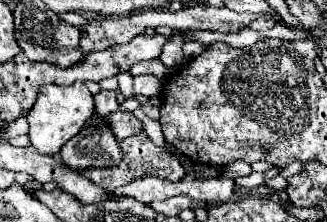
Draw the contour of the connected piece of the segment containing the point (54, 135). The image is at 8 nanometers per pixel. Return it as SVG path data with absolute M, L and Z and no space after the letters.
M73 82L69 86L57 86L57 84L41 86L37 92L37 100L27 116L31 144L37 148L37 152L49 156L57 154L61 146L83 128L83 124L89 120L89 116L93 116L93 112L95 112L93 94L87 90L83 82Z

